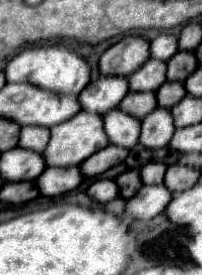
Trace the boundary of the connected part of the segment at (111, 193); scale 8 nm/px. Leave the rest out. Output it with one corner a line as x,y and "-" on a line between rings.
101,178
101,180
97,180
97,182
93,182
93,184
89,186
87,194
89,194
91,200
95,200
95,202
99,202
99,204
107,204
107,202
111,202
111,200
117,198
119,188
117,188
117,184
115,184
113,180

